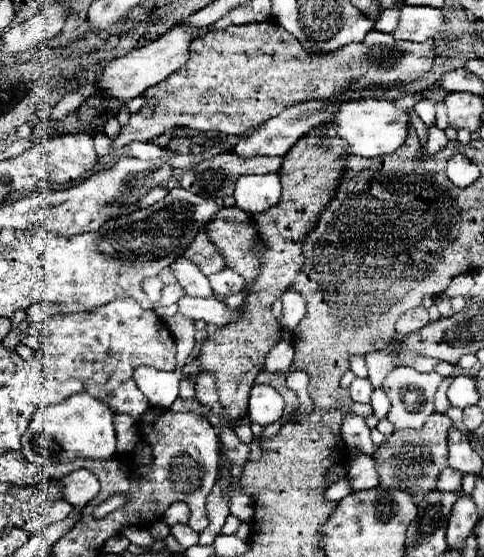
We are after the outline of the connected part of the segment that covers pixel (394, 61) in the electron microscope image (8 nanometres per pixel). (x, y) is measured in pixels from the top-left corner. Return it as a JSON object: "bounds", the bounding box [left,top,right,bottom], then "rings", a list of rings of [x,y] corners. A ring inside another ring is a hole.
{"bounds":[114,21,434,149],"rings":[[[276,21],[232,25],[226,29],[216,29],[202,39],[192,41],[188,63],[154,85],[144,93],[144,107],[134,113],[126,127],[122,127],[114,149],[124,147],[130,141],[150,141],[152,137],[162,135],[172,127],[190,127],[202,133],[216,131],[218,135],[244,135],[248,129],[262,125],[270,117],[280,115],[284,109],[312,101],[312,99],[330,99],[330,97],[382,97],[390,89],[398,89],[406,83],[418,81],[434,63],[434,43],[412,43],[398,41],[390,33],[368,31],[362,43],[350,43],[336,53],[306,53],[304,47],[292,33],[282,29]]]}

